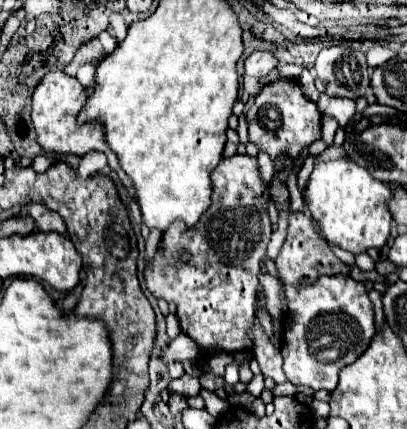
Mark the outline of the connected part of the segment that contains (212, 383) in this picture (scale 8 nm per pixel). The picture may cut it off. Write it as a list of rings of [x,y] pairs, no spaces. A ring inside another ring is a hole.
[[[201,376],[201,386],[207,388],[207,390],[219,390],[219,388],[225,388],[225,380],[221,376]]]

